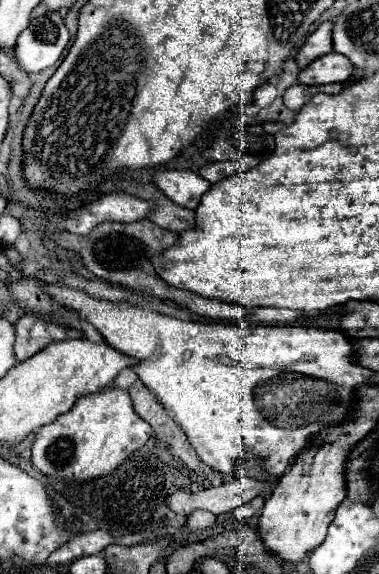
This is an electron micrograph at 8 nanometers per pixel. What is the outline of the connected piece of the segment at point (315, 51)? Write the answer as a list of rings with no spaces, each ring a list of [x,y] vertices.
[[[324,21],[300,47],[300,53],[296,55],[296,61],[300,69],[310,65],[314,59],[326,55],[332,51],[332,21]]]

